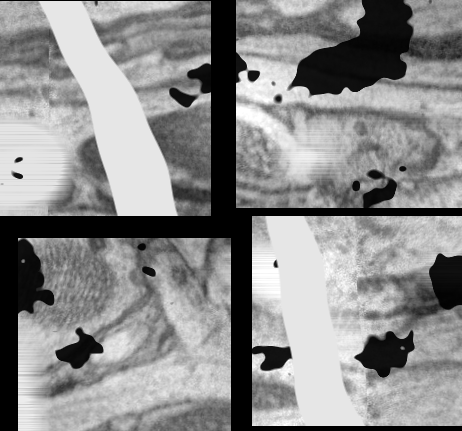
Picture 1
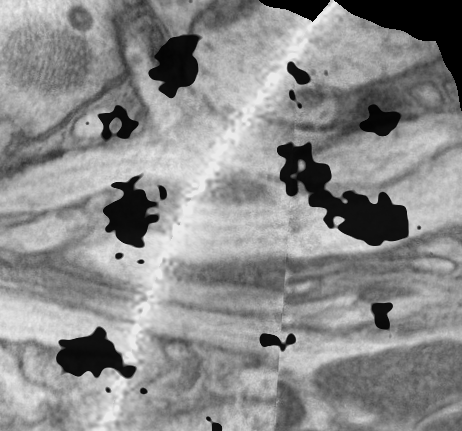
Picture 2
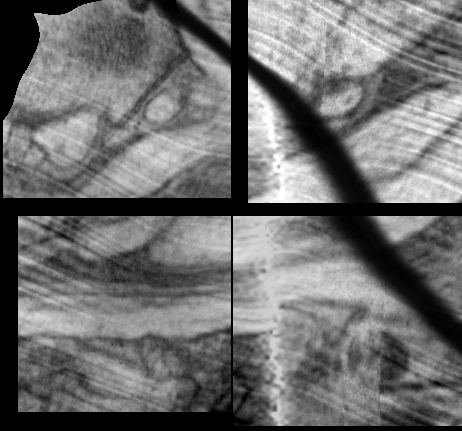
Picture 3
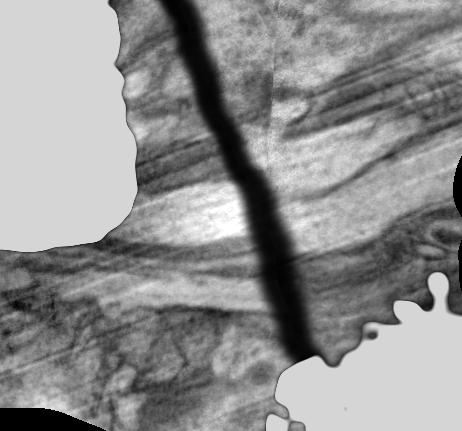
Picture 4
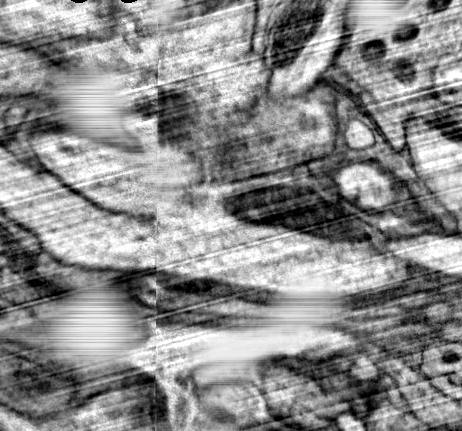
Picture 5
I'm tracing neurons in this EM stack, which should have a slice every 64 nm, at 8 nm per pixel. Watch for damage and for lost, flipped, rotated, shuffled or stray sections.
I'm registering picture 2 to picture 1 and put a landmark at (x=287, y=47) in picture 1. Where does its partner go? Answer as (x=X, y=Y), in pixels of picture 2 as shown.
(x=27, y=281)

